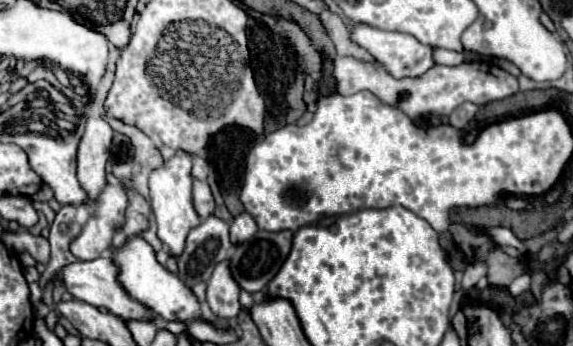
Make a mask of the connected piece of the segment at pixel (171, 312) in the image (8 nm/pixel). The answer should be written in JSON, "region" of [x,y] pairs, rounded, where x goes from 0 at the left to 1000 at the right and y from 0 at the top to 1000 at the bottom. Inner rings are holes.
{"region":[[[244,676],[220,688],[220,699],[199,728],[199,763],[206,775],[202,809],[216,832],[216,844],[279,919],[286,919],[290,931],[356,925],[353,879],[346,873],[335,832],[272,751],[272,728]]]}

